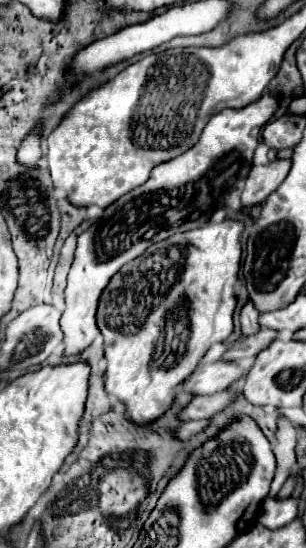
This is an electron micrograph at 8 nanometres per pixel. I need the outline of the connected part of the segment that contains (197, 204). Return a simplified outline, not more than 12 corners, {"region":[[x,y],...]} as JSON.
{"region":[[276,93],[216,113],[78,237],[66,355],[100,293],[156,241],[206,225],[246,179]]}

